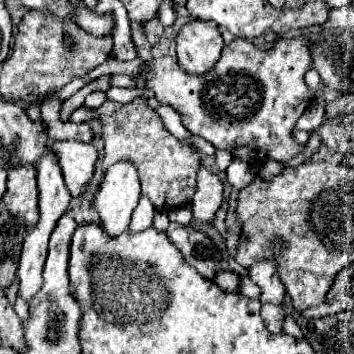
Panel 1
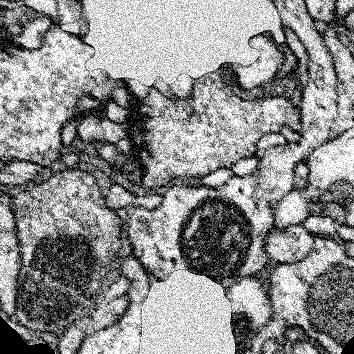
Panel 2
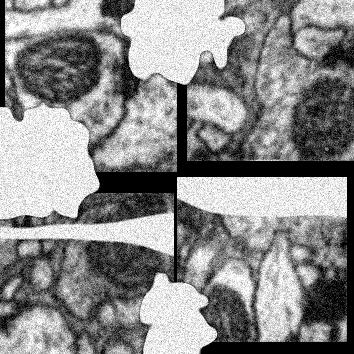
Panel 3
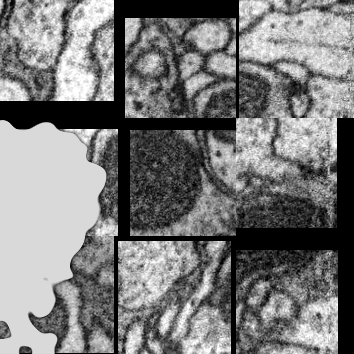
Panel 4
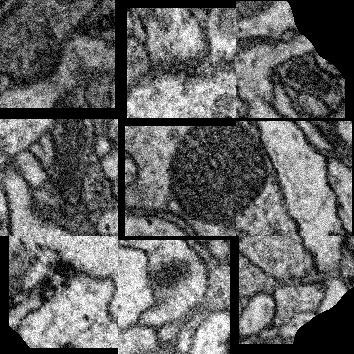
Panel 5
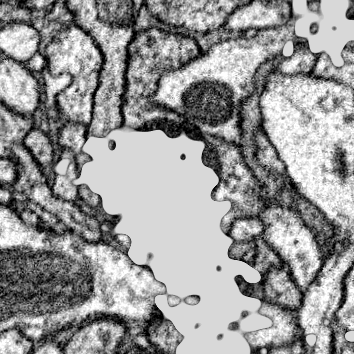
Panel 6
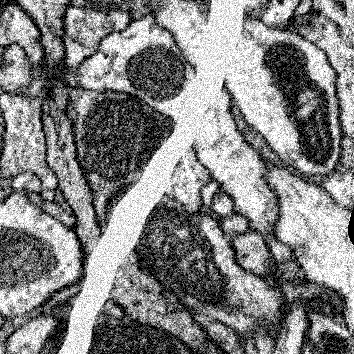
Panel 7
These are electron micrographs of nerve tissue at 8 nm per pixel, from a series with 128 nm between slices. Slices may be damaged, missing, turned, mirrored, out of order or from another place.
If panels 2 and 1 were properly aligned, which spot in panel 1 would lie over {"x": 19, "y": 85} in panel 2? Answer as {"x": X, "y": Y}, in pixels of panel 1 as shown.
{"x": 189, "y": 345}

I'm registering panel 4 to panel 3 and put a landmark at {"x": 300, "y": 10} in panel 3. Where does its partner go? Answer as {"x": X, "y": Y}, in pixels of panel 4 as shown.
{"x": 109, "y": 26}

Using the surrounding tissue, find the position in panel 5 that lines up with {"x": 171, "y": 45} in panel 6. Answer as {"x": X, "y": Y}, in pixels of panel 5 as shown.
{"x": 295, "y": 253}

